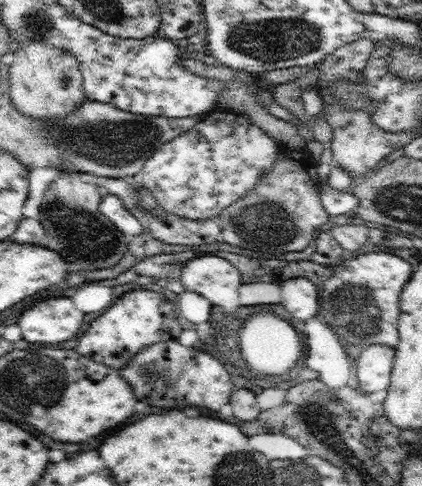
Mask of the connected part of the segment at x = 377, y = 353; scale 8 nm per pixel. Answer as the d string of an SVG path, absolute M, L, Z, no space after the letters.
M388 345L364 348L357 360L358 380L364 390L378 392L390 386L394 357L395 348Z

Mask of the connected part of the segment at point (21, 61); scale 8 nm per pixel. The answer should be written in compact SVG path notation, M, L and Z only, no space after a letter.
M26 41L14 47L14 60L9 66L9 93L13 105L22 114L60 121L86 99L79 62L71 52L42 41Z

